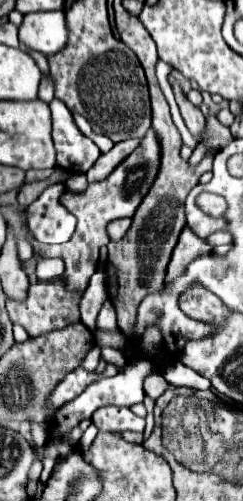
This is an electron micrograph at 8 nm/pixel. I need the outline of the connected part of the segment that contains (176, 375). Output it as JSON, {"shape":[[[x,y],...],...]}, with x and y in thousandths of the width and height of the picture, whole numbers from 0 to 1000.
{"shape":[[[708,723],[675,735],[675,754],[691,766],[708,770],[774,770],[774,774],[807,774],[807,778],[856,778],[864,762],[823,750],[815,743],[790,743],[782,735],[765,735],[749,723]]]}

